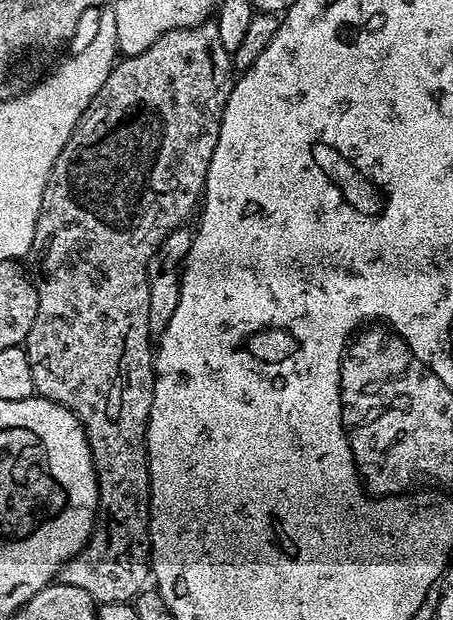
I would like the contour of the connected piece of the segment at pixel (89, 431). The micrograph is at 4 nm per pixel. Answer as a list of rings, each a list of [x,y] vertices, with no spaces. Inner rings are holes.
[[[208,18],[199,25],[191,26],[187,29],[171,29],[151,43],[147,50],[134,56],[126,56],[118,59],[114,64],[111,74],[107,78],[107,82],[103,82],[103,90],[99,90],[99,94],[95,94],[95,98],[91,102],[91,106],[87,106],[87,110],[79,118],[79,122],[75,126],[75,130],[71,134],[71,138],[67,138],[67,146],[63,146],[63,150],[59,154],[59,158],[55,158],[55,166],[51,166],[51,174],[47,178],[47,186],[43,190],[43,206],[41,213],[37,219],[35,226],[35,238],[33,239],[33,252],[37,256],[37,272],[33,276],[33,285],[37,291],[39,298],[39,314],[35,314],[35,326],[31,326],[31,334],[27,334],[24,342],[24,350],[27,358],[31,362],[31,378],[33,379],[33,391],[36,395],[44,396],[46,400],[62,404],[67,410],[71,410],[77,416],[77,420],[81,423],[85,431],[85,437],[89,443],[91,450],[91,458],[93,459],[93,470],[97,475],[97,519],[93,522],[93,530],[89,534],[89,541],[83,545],[81,550],[77,552],[69,561],[62,566],[59,573],[60,583],[70,584],[71,586],[79,586],[82,590],[87,590],[87,594],[91,594],[91,598],[96,600],[98,604],[106,604],[107,602],[129,602],[136,597],[137,593],[146,587],[147,581],[151,576],[151,557],[149,555],[149,455],[145,449],[145,435],[147,434],[147,422],[151,414],[151,402],[153,401],[153,357],[155,355],[154,345],[149,344],[151,333],[149,331],[149,263],[151,258],[157,253],[157,249],[161,244],[174,232],[175,229],[182,227],[186,223],[185,220],[189,215],[194,215],[195,209],[198,207],[199,201],[202,199],[205,191],[205,179],[207,178],[207,166],[211,166],[211,158],[215,146],[219,142],[219,130],[223,122],[223,110],[227,106],[227,98],[231,98],[231,90],[235,83],[235,69],[231,59],[231,54],[227,50],[223,50],[223,42],[219,42],[219,30],[217,29],[217,21],[213,18]]]

